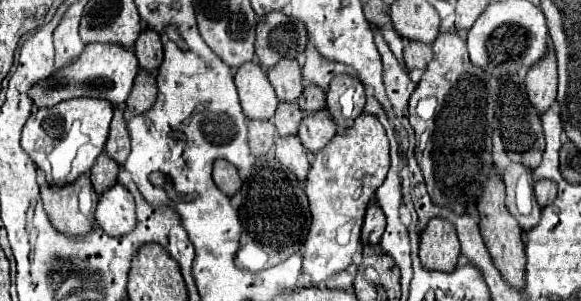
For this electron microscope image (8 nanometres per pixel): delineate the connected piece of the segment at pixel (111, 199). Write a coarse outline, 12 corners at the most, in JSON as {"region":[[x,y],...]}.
{"region":[[116,182],[100,194],[96,224],[116,238],[134,230],[134,198]]}

